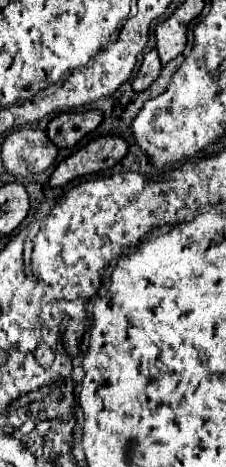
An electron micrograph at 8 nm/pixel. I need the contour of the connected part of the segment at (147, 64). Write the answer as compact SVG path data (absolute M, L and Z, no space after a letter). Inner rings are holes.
M152 49L152 51L148 51L148 53L144 55L144 61L142 61L142 65L140 65L140 71L138 71L136 79L132 81L132 89L134 89L134 91L144 91L144 89L148 89L148 87L158 79L160 71L162 71L162 63L160 63L160 59L158 59L158 51Z

